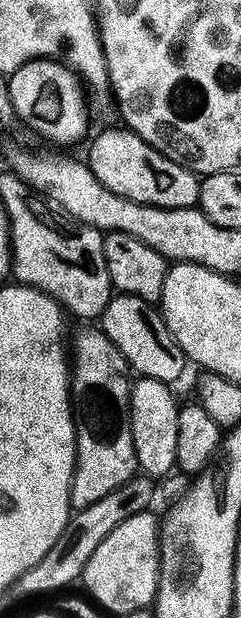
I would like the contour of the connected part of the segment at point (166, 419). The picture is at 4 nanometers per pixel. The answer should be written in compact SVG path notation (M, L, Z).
M138 377L131 385L127 411L131 413L133 450L138 471L150 478L167 476L176 467L177 418L181 400L175 397L176 389L157 378Z

